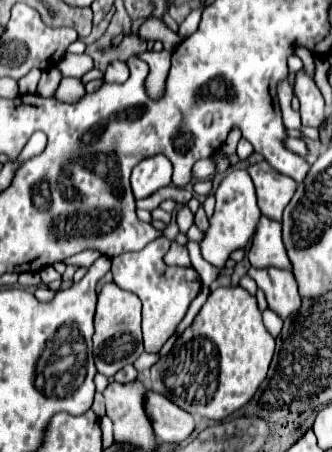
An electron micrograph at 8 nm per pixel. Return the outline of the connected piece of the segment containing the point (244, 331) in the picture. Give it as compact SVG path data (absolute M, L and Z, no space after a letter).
M220 286L210 292L172 352L150 368L150 390L166 396L192 416L224 420L258 392L272 356L274 338L264 330L256 298L240 286Z

